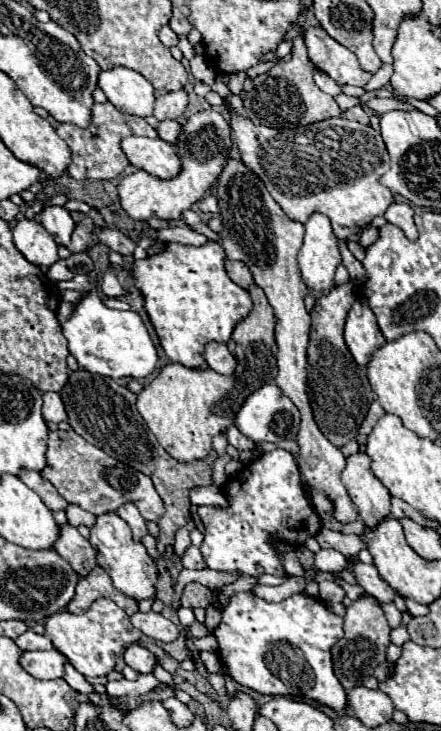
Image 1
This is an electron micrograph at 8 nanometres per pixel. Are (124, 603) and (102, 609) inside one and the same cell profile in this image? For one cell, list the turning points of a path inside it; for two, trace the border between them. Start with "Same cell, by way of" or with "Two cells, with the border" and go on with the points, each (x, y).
Two cells, with the border (65, 610), (71, 614), (82, 614), (91, 607), (93, 602), (106, 598), (115, 602), (130, 617)

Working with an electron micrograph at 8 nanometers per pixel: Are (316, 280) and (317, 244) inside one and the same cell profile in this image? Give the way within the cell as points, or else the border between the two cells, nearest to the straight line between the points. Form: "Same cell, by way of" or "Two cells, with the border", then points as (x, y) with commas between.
Same cell, by way of (317, 262)

